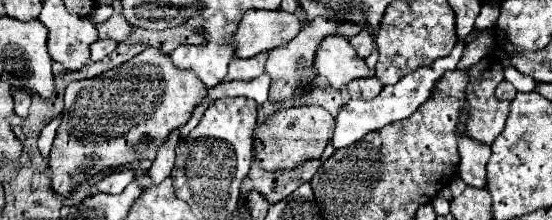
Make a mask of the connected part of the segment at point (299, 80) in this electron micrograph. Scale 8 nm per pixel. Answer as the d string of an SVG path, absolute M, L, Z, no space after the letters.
M317 17L313 21L303 23L301 31L297 33L297 37L293 37L291 41L287 41L281 47L275 47L269 51L267 57L267 65L265 71L271 75L271 99L279 101L279 99L289 99L299 95L301 91L309 91L309 87L313 85L315 79L315 67L313 67L313 55L317 51L317 45L321 43L321 39L325 35L345 35L345 37L353 37L363 29L361 23L345 23L345 21L337 21L337 19L325 19L325 17Z

